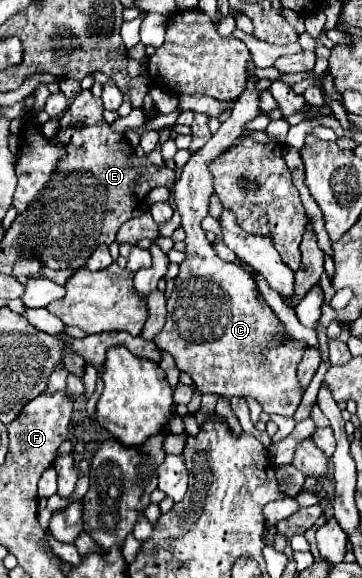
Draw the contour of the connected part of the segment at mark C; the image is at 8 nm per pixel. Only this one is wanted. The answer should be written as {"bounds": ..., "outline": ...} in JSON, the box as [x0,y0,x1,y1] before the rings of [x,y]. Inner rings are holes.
{"bounds":[154,76,306,416],"outline":[[[250,76],[248,88],[236,100],[230,118],[222,122],[218,132],[188,160],[174,184],[176,208],[186,230],[188,258],[180,264],[180,274],[176,278],[178,294],[172,294],[172,300],[168,300],[166,324],[154,342],[160,350],[174,356],[178,370],[190,374],[200,394],[218,394],[224,398],[252,396],[268,414],[294,416],[304,396],[304,388],[296,378],[296,366],[302,360],[306,342],[294,340],[284,332],[272,308],[260,302],[260,292],[252,276],[242,266],[220,260],[200,228],[202,218],[208,214],[208,198],[214,192],[208,166],[244,132],[244,124],[258,116],[260,92],[256,92],[256,84],[258,78]],[[190,280],[196,282],[192,292],[188,292]]]}

